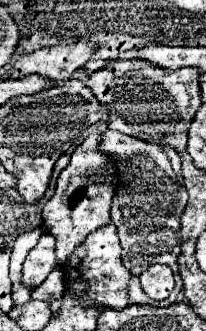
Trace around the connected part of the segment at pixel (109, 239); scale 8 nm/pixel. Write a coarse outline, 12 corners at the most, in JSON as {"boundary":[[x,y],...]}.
{"boundary":[[115,225],[89,233],[67,259],[71,291],[125,309],[129,277]]}

